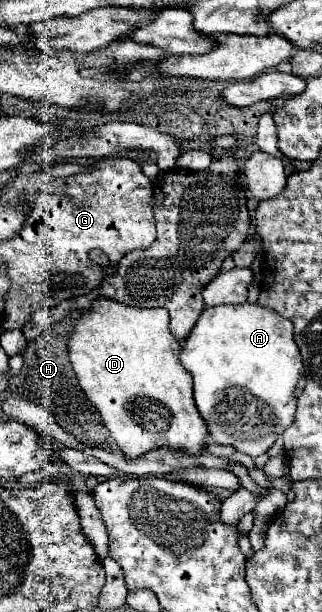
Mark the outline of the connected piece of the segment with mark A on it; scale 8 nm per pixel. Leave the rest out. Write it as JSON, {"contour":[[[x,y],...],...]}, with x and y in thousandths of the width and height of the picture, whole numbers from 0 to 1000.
{"contour":[[[801,495],[640,502],[602,531],[602,541],[565,560],[559,590],[602,616],[602,655],[646,691],[658,724],[720,727],[745,740],[801,747],[907,694],[919,678],[913,639],[944,609],[944,593],[913,557],[913,531],[901,521]]]}

